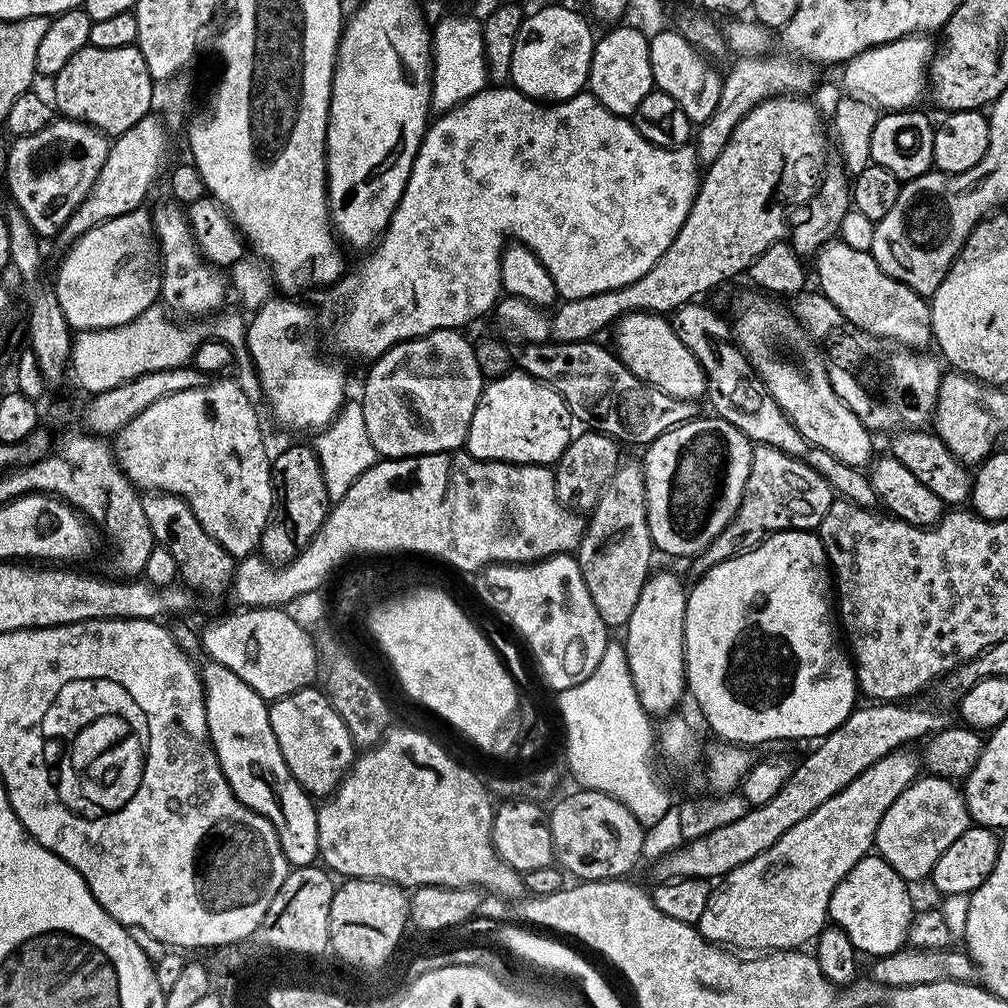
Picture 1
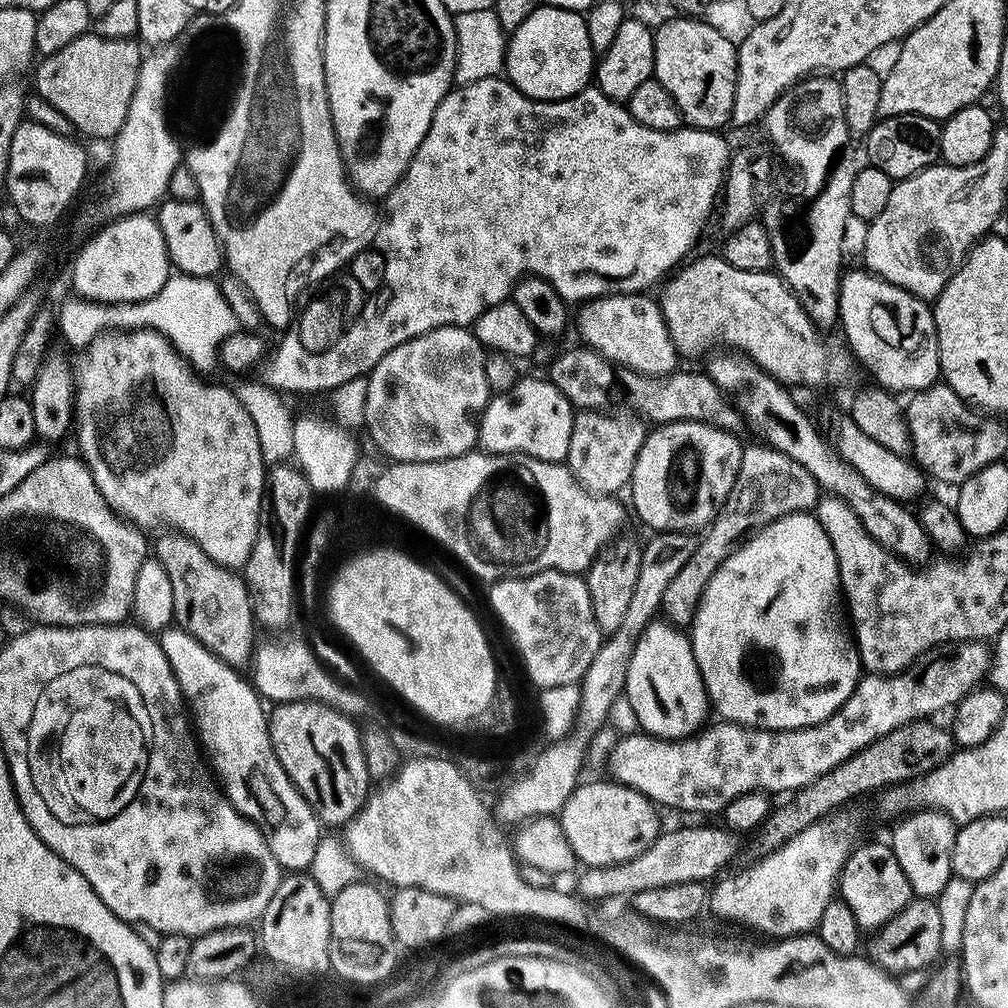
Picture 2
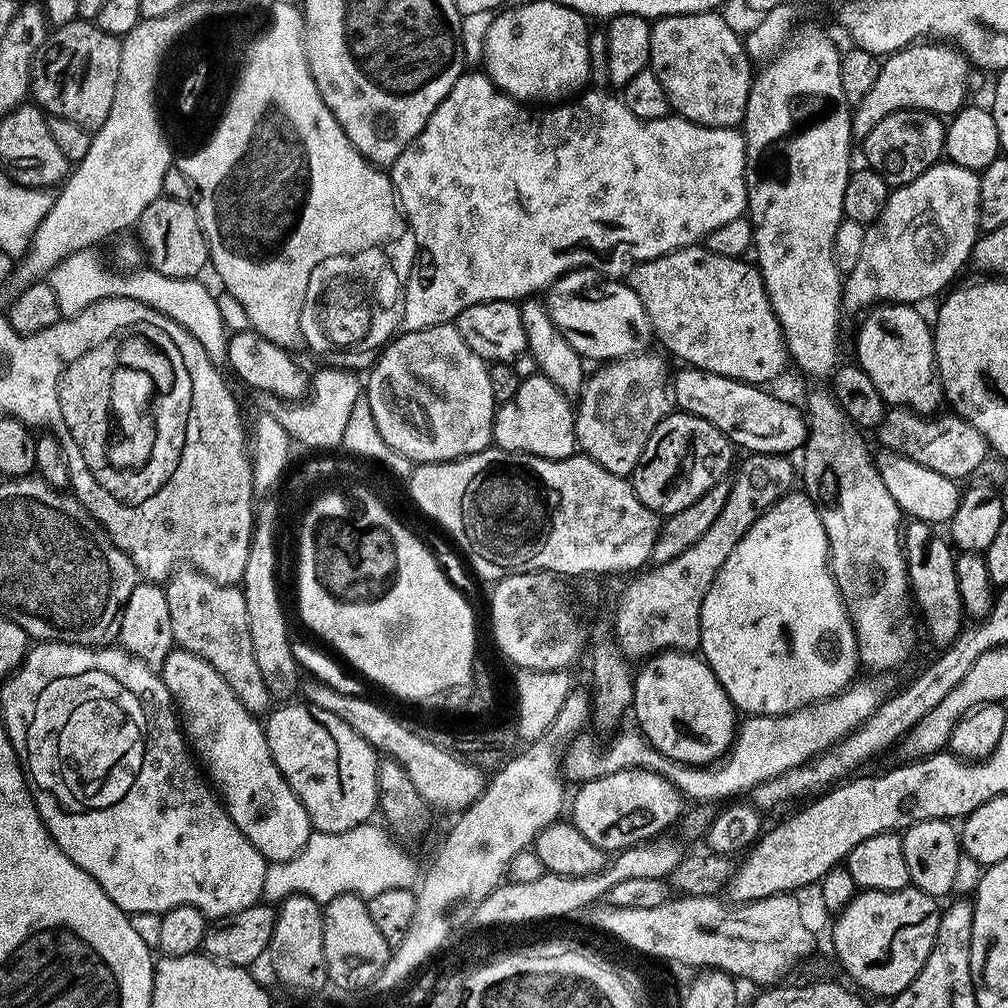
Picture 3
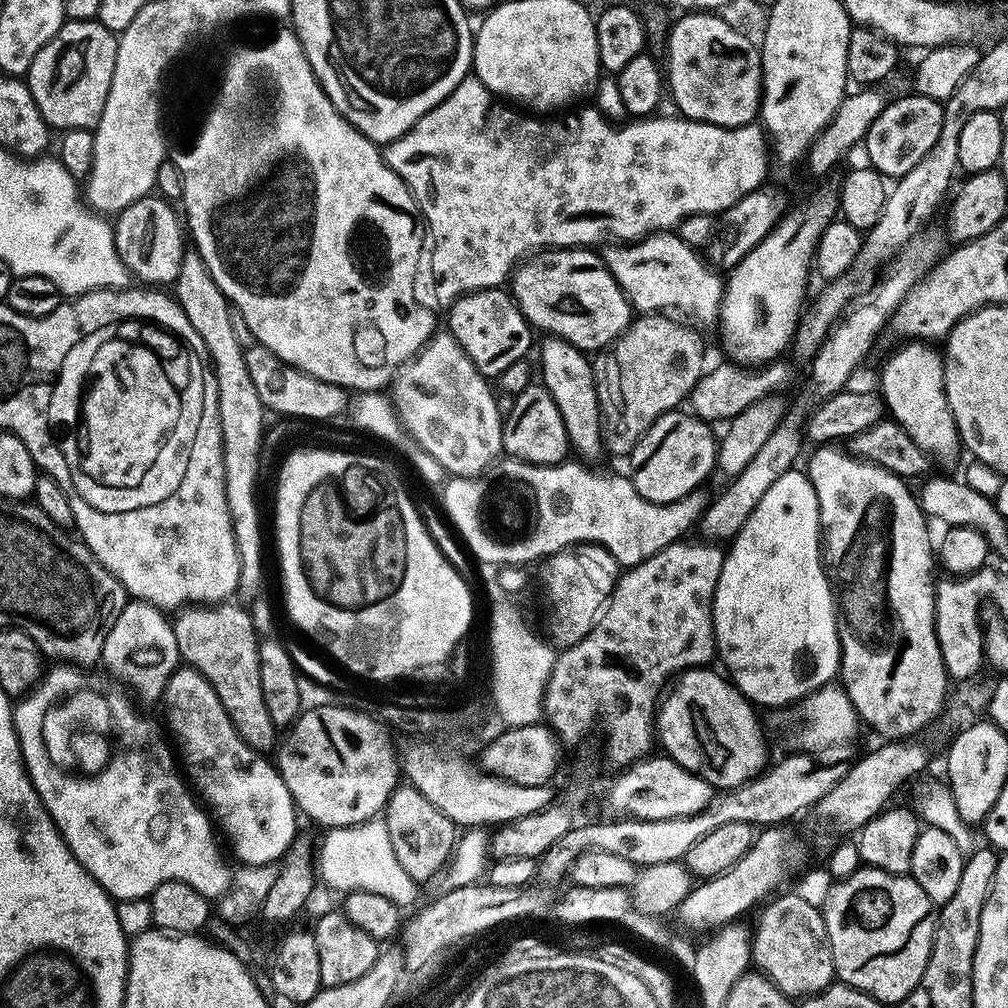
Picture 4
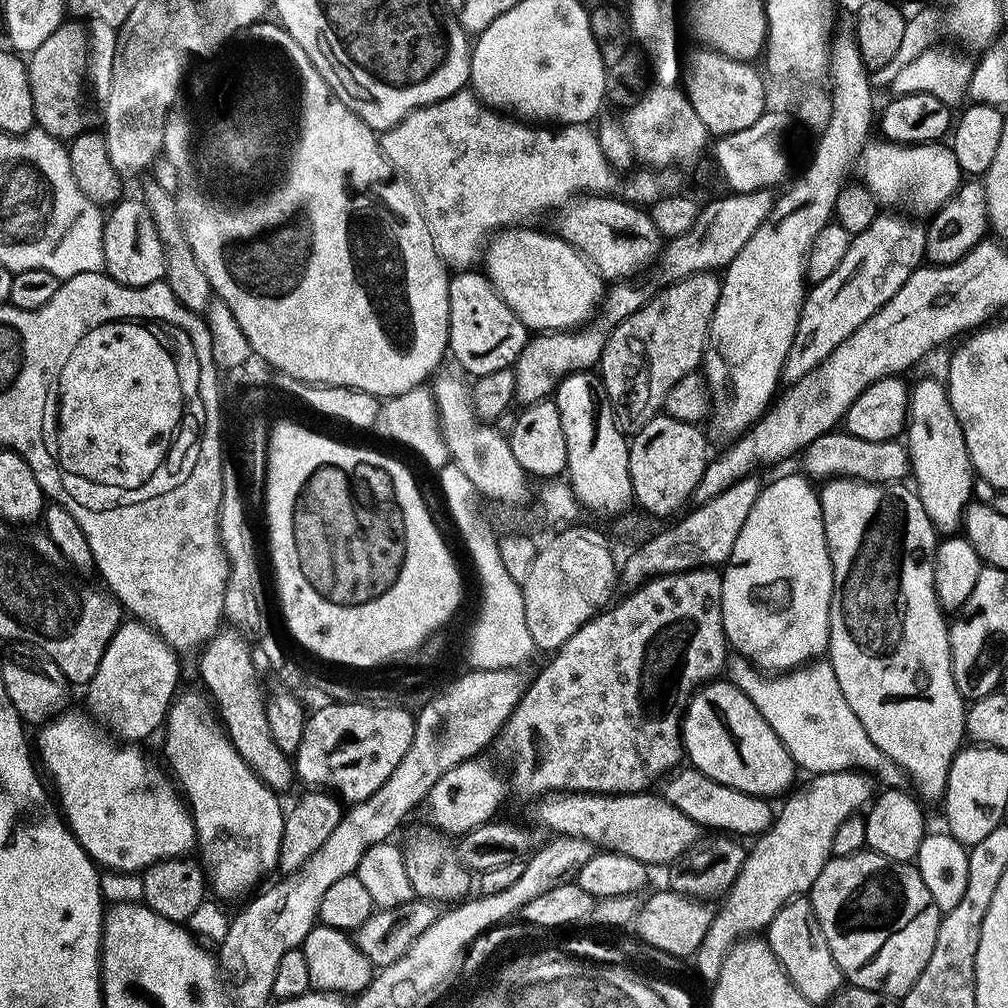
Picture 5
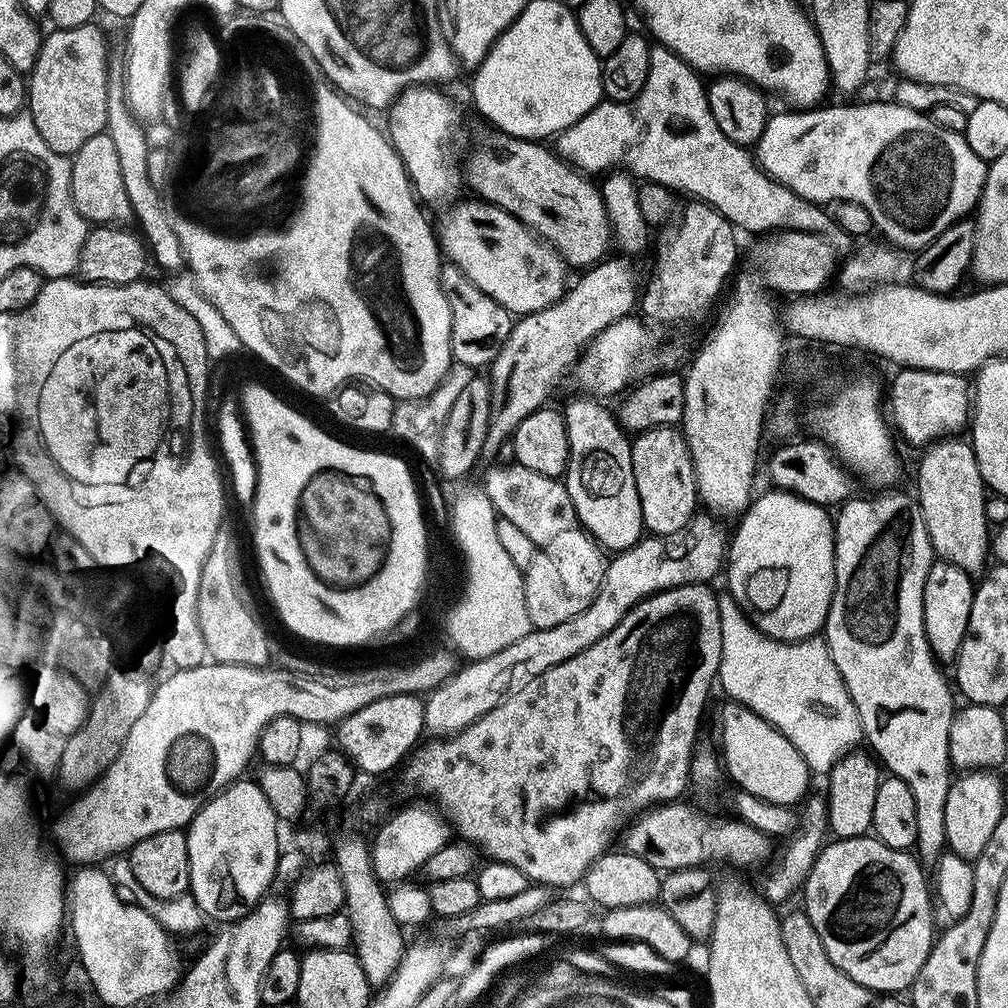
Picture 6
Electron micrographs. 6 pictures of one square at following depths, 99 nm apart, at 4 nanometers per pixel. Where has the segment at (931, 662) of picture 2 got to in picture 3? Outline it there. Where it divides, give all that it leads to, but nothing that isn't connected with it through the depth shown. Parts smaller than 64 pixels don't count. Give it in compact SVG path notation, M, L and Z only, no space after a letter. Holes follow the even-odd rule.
M868 678L872 680L860 680L857 679L855 682L848 685L847 688L844 689L843 692L836 693L835 696L832 696L829 700L820 700L817 704L807 704L806 706L802 706L798 710L794 710L793 712L787 712L786 714L782 714L781 716L754 716L751 714L745 715L743 719L739 721L737 730L736 730L736 738L732 741L731 748L728 749L728 755L717 760L715 764L707 765L703 768L694 768L690 764L678 764L672 761L669 756L663 756L658 749L652 747L651 744L648 743L647 740L644 739L643 735L639 731L633 730L633 732L624 732L621 731L619 734L613 735L611 737L612 740L608 744L608 749L604 749L602 745L599 744L598 741L595 740L597 737L595 735L588 736L589 734L580 734L576 736L574 740L570 744L568 744L566 751L563 753L562 756L562 772L565 777L569 781L576 780L575 782L583 782L586 780L601 780L604 776L609 776L610 774L614 774L615 772L621 772L622 770L626 770L627 768L645 768L647 772L657 772L659 776L664 776L673 786L675 786L679 791L681 797L687 798L688 796L692 800L692 802L708 802L704 800L726 800L722 802L731 801L733 798L740 798L743 794L751 793L753 788L757 788L759 784L762 782L770 782L770 778L778 778L782 774L786 774L786 770L794 770L798 766L802 766L808 760L812 760L815 758L819 752L825 752L826 749L830 747L831 744L836 744L840 740L843 740L845 736L849 736L855 728L860 728L866 722L866 718L870 718L872 714L876 710L880 708L880 705L884 703L886 699L886 691L884 692L884 684L882 681L883 679L880 678Z

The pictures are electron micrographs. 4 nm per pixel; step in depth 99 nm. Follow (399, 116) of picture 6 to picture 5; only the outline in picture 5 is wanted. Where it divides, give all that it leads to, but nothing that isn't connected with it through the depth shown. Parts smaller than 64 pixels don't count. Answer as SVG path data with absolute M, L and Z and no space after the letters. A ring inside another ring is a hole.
M461 90L448 96L445 100L439 100L436 104L428 104L425 108L415 108L410 115L402 122L398 122L394 127L387 128L385 132L379 133L380 149L388 157L392 167L403 179L407 180L409 186L416 192L416 197L420 200L420 205L424 211L424 217L428 223L428 229L434 242L434 250L440 255L441 261L452 270L468 270L472 264L481 259L484 249L490 237L506 228L527 225L532 222L535 216L540 216L543 212L548 212L551 208L560 210L565 207L573 198L579 198L585 194L612 194L617 190L616 177L618 172L612 168L610 162L599 146L599 138L595 131L588 124L566 124L563 126L533 126L528 122L521 122L511 115L505 114L495 108L489 108L475 92L471 90Z

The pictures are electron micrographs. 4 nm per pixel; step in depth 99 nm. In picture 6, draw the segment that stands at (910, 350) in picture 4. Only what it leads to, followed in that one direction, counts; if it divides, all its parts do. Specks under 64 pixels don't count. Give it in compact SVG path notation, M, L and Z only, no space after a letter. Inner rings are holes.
M964 438L937 440L925 451L929 452L921 458L920 469L916 472L915 495L930 534L933 553L969 574L980 574L990 560L990 525L984 509L986 485L971 443L960 439Z

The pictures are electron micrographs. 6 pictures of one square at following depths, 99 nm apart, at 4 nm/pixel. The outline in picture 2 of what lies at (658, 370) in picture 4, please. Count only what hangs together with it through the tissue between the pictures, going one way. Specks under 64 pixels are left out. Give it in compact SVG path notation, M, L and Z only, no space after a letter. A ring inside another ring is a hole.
M580 410L573 415L566 463L587 492L610 496L631 485L634 462L646 435L645 421L639 415L631 415L620 412L615 416L612 410Z

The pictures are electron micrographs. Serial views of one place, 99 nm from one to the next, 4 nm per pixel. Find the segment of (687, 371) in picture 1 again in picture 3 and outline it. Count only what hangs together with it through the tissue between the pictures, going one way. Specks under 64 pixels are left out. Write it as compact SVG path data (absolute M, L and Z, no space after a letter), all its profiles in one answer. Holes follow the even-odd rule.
M576 268L559 276L546 292L546 307L554 326L585 361L607 362L635 356L653 343L652 323L636 291L620 278L609 278L595 268Z

